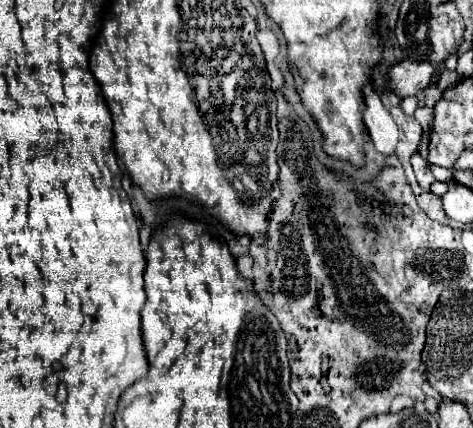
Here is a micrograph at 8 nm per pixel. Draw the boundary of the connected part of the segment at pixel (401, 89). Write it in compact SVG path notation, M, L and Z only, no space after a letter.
M403 60L401 64L395 64L389 72L391 88L397 96L415 96L419 90L425 88L429 78L433 76L435 68L431 64L423 64L419 60Z

